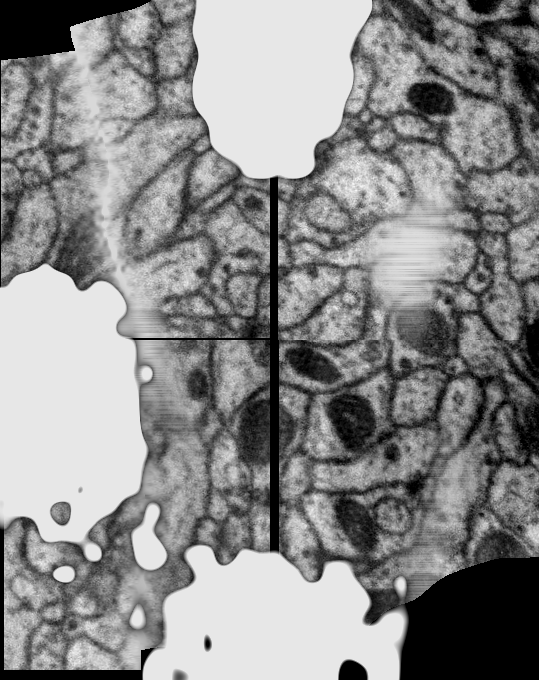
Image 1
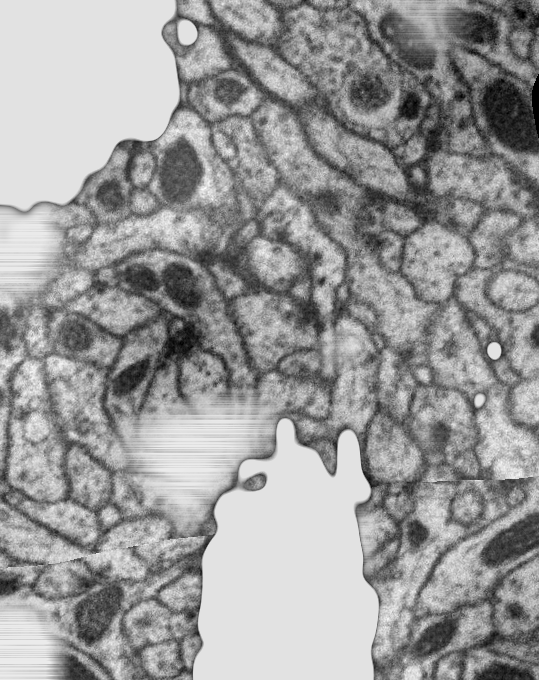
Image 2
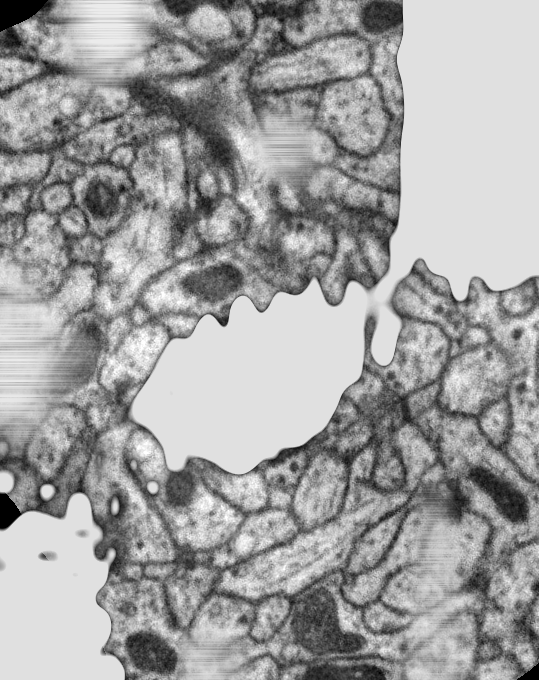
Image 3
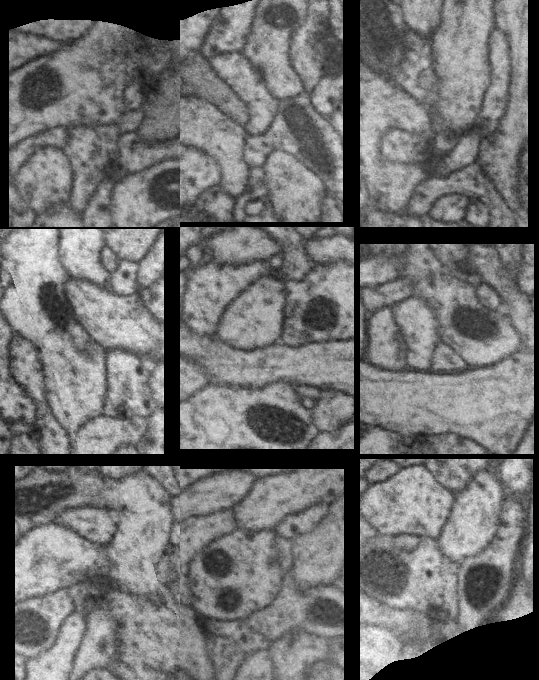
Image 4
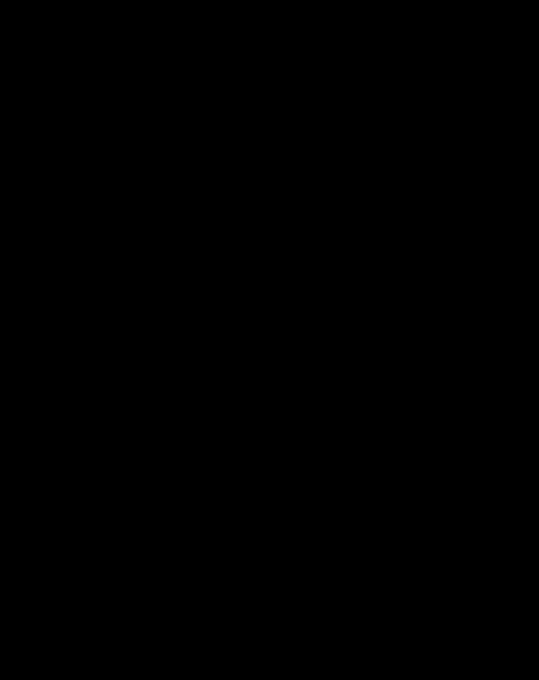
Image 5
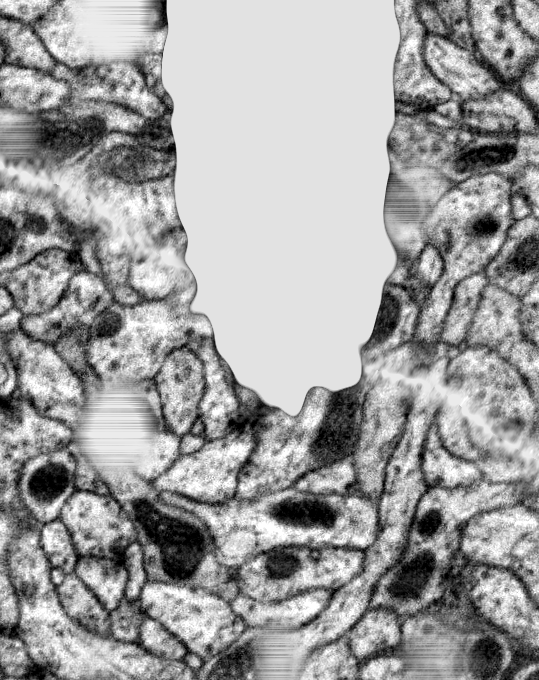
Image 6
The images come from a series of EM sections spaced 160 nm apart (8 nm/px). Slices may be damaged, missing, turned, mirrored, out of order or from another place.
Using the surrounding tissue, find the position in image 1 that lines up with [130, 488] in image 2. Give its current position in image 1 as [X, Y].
[409, 345]

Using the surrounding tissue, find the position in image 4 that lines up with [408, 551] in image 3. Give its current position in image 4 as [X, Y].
[1, 377]

